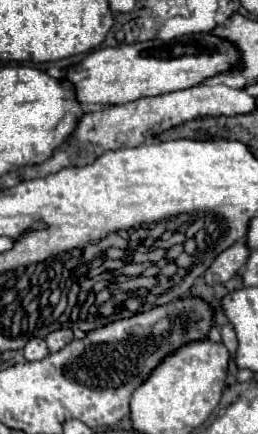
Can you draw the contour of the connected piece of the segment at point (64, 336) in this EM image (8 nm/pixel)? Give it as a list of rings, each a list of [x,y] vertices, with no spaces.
[[[61,328],[61,330],[55,330],[51,332],[47,338],[47,346],[49,346],[49,352],[59,352],[61,348],[65,348],[65,344],[69,344],[73,340],[73,332],[69,328]]]

